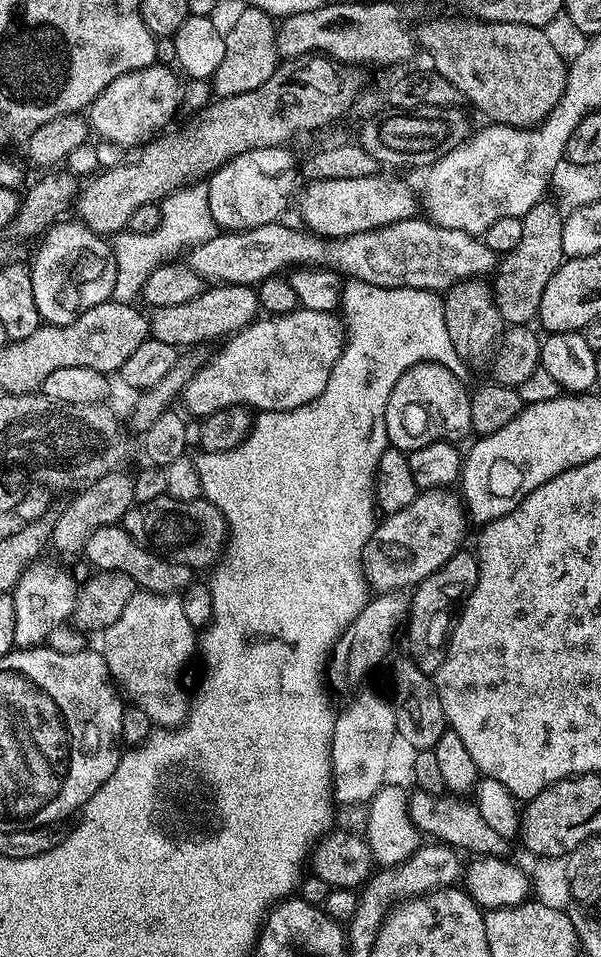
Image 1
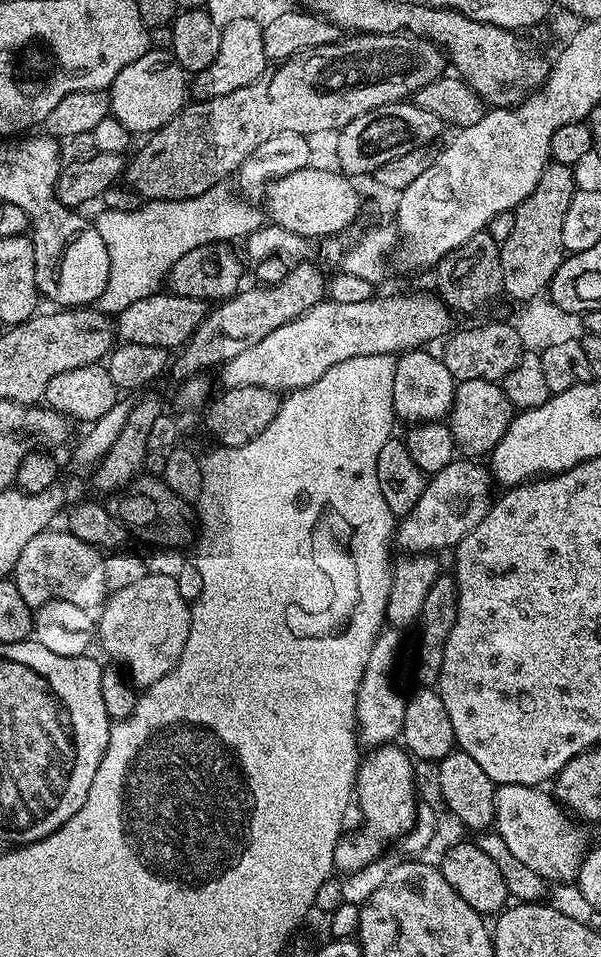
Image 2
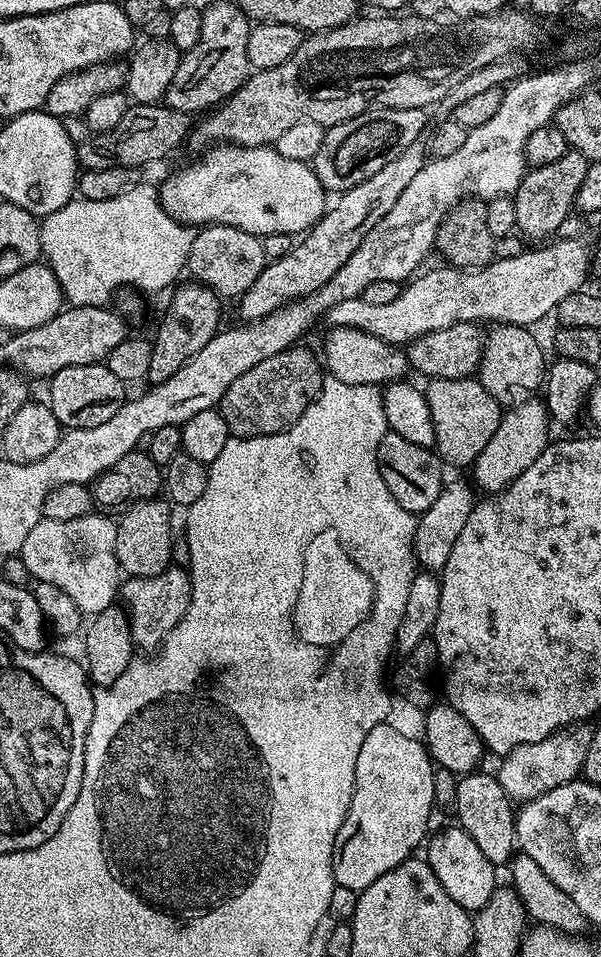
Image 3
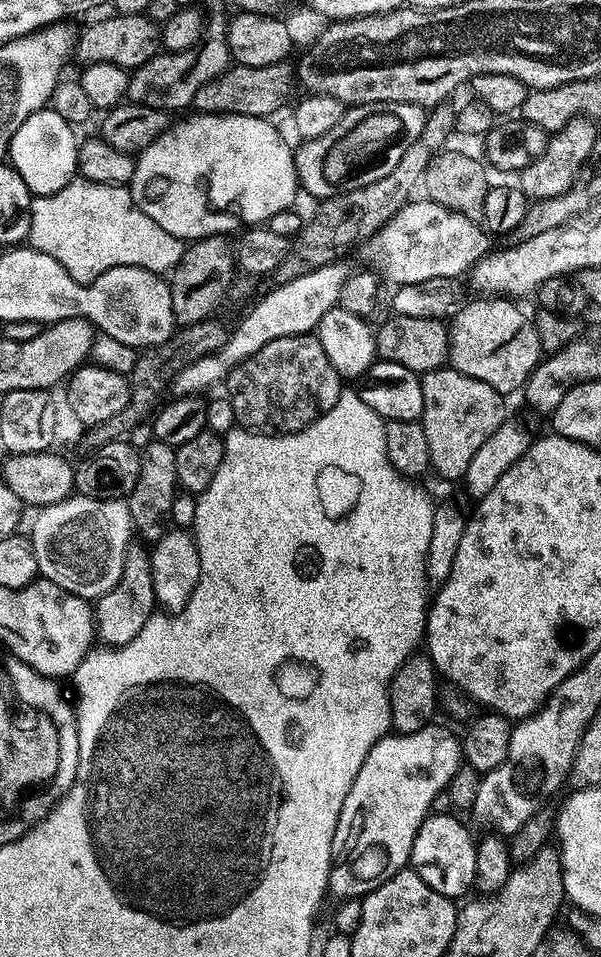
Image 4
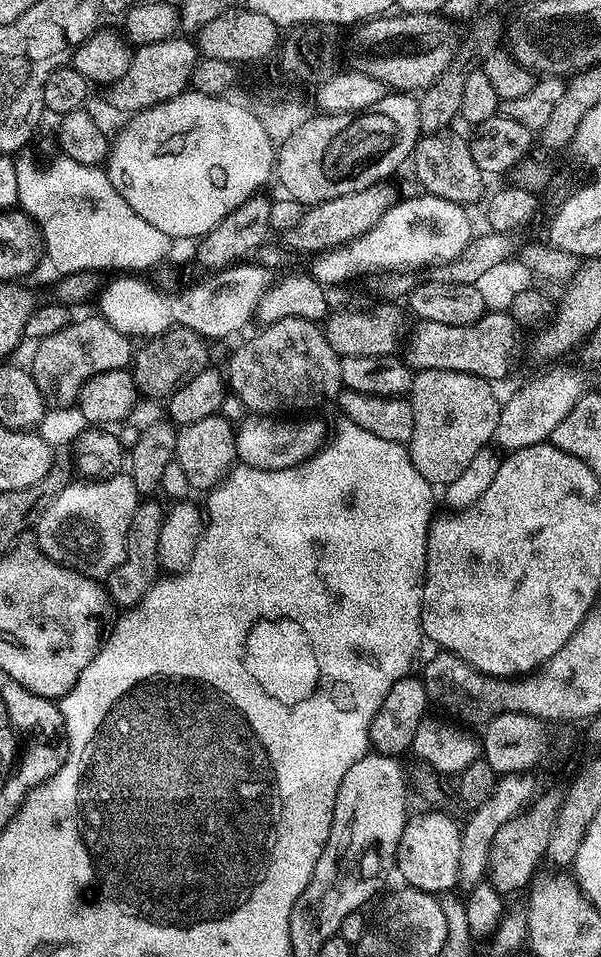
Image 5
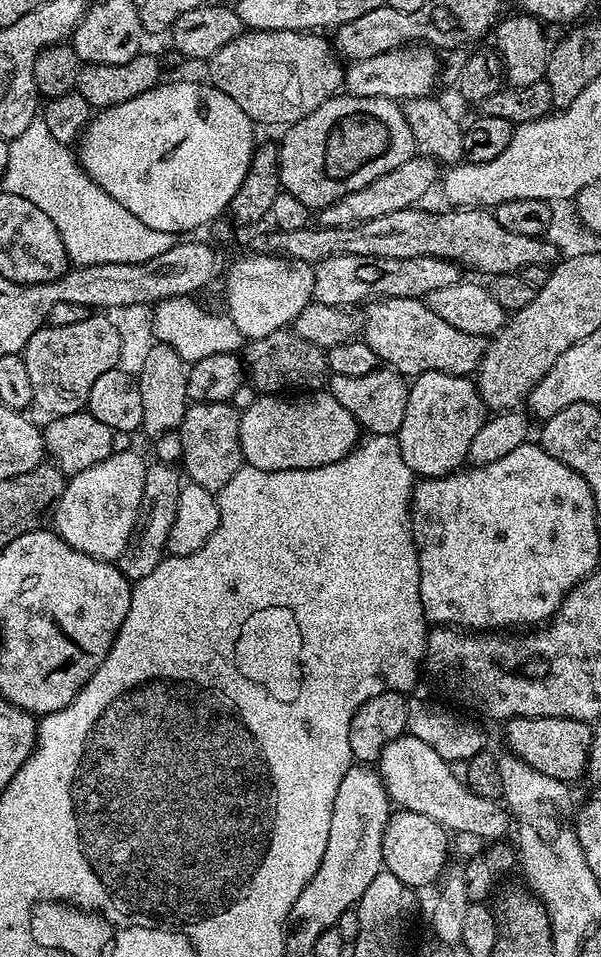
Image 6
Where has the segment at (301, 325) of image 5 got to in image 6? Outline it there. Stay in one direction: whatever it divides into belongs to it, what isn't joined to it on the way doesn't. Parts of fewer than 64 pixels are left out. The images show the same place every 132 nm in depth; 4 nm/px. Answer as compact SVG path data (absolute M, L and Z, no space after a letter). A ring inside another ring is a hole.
M283 328L268 334L258 340L251 341L244 350L246 372L252 386L264 394L294 390L318 390L328 380L327 353L320 347L314 346L297 336L291 329Z

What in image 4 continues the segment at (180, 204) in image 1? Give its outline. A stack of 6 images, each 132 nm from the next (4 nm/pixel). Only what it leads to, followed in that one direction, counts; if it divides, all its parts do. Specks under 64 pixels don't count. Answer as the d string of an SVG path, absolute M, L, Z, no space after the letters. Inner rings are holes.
M73 178L66 186L62 186L62 190L58 190L49 196L33 196L27 243L42 254L50 254L50 258L54 258L54 262L58 262L58 266L62 266L62 270L66 270L66 274L70 274L70 278L74 278L74 282L79 284L94 282L94 278L98 278L106 270L117 268L118 266L138 266L151 272L171 273L176 263L182 258L186 247L185 241L174 238L174 234L166 234L166 230L162 230L162 226L158 226L158 222L154 222L154 218L146 218L146 214L142 214L142 210L138 210L131 191L127 187L118 184L99 184L83 178Z

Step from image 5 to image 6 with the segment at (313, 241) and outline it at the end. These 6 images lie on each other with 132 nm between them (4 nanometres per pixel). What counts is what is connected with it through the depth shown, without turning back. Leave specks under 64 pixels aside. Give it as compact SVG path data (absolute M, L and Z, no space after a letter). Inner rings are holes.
M413 154L409 160L402 162L402 166L394 166L394 170L382 174L382 178L374 178L374 182L370 182L370 186L362 186L362 190L354 190L354 194L346 194L342 198L338 198L338 202L319 209L319 227L342 226L343 228L351 228L353 224L382 218L382 214L394 214L394 210L417 207L421 203L420 199L435 184L437 187L438 172L436 176L436 168L438 169L437 161L432 160L429 156Z

